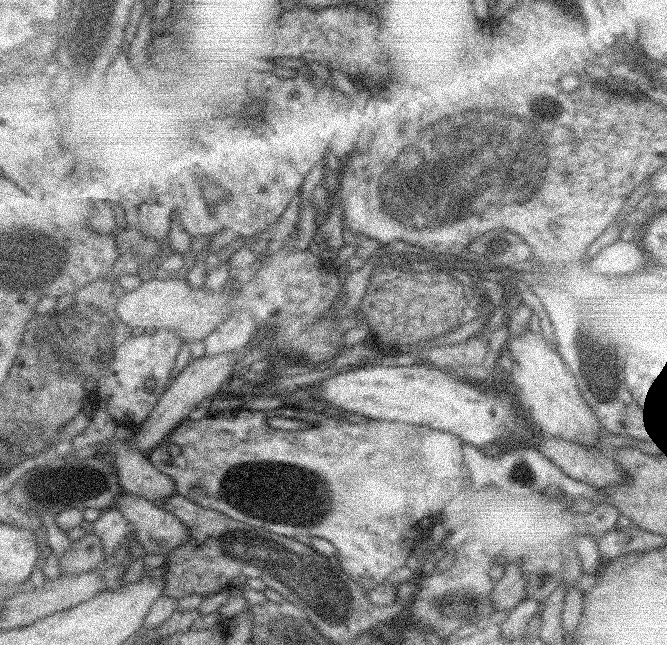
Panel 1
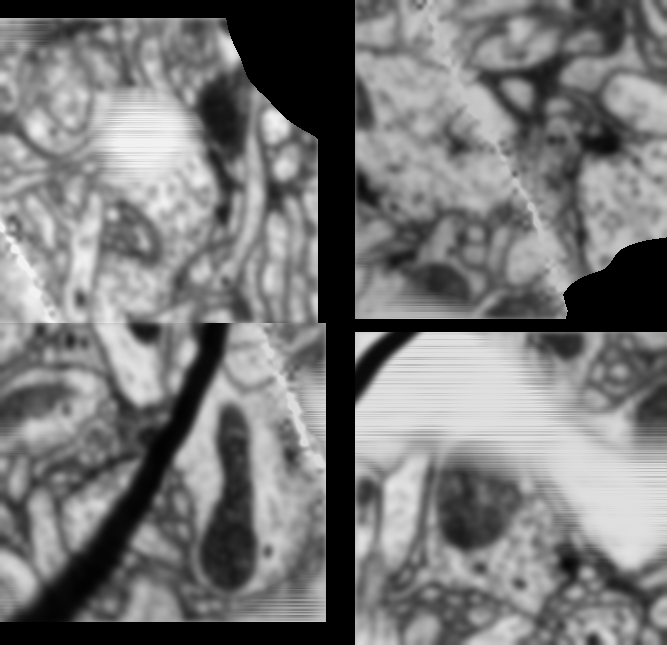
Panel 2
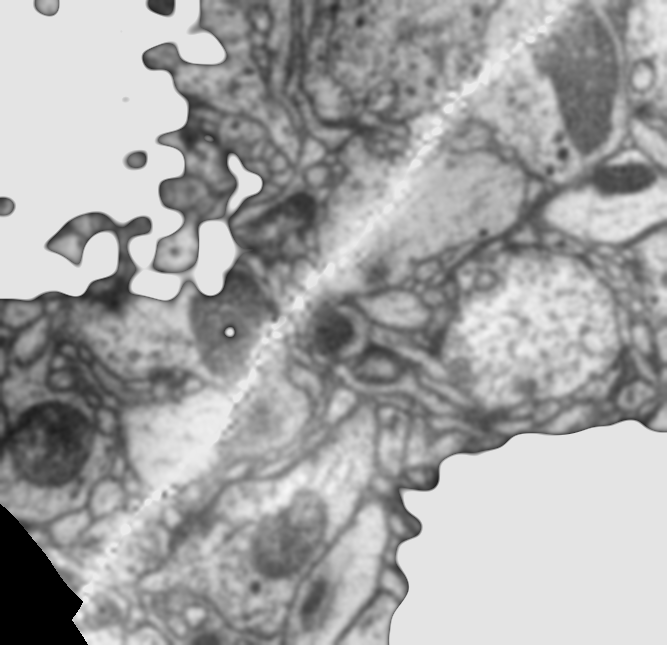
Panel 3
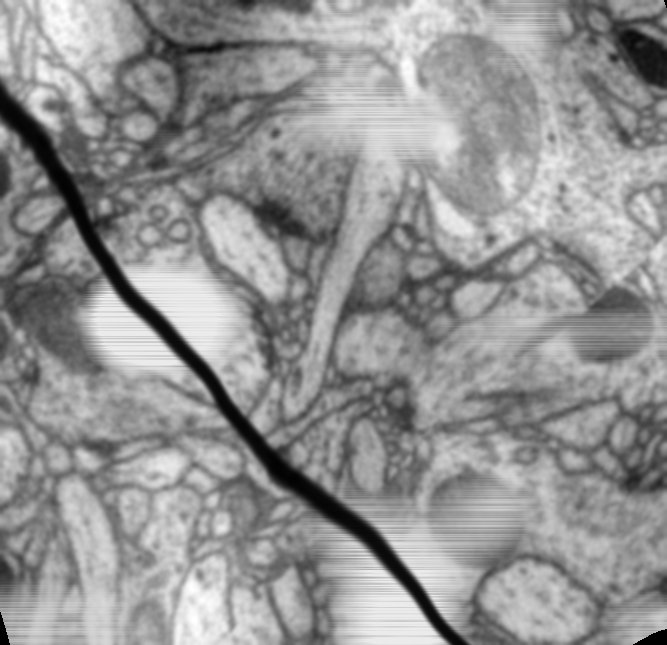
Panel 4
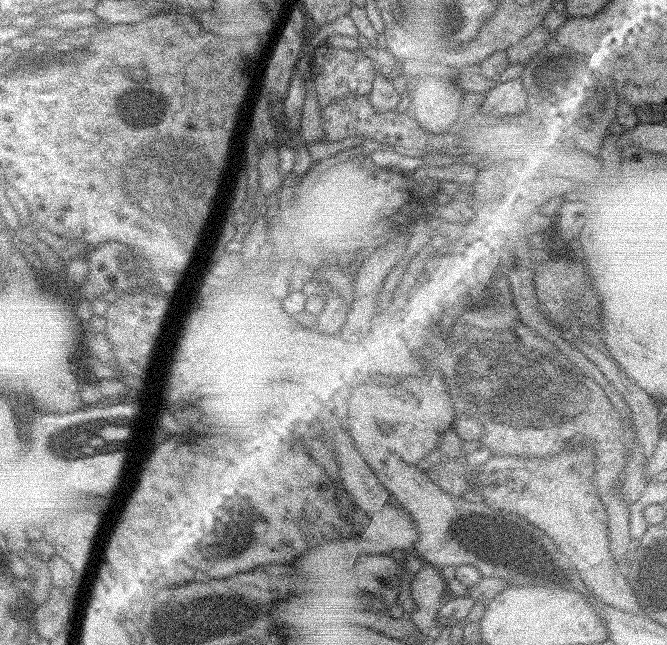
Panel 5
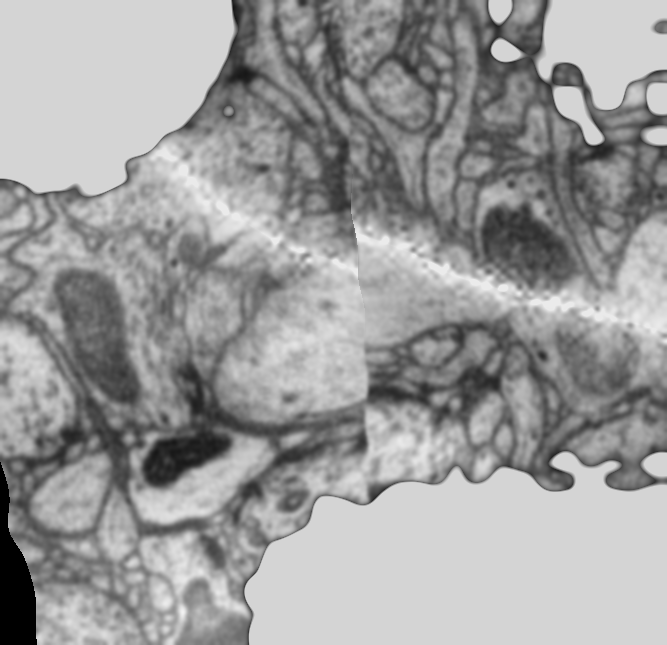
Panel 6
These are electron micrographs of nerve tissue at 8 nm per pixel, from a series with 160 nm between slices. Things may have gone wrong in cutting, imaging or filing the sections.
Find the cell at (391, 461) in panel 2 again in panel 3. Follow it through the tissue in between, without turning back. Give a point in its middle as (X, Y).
(392, 582)

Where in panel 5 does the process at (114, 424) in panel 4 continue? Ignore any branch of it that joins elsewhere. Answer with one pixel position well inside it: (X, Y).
(196, 618)

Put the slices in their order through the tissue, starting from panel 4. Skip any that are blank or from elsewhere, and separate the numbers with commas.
4, 1, 5, 6, 3, 2

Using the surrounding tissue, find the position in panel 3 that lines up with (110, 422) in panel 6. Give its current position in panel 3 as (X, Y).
(620, 124)

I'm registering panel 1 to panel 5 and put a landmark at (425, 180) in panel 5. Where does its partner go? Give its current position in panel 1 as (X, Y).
(239, 86)

